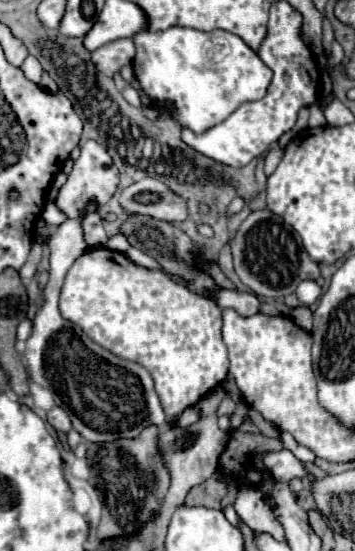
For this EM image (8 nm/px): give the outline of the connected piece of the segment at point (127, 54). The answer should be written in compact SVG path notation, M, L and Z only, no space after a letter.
M131 38L109 42L101 46L99 50L91 52L91 60L97 66L97 70L109 78L113 78L121 70L121 66L131 64L133 56L135 56L135 48Z

